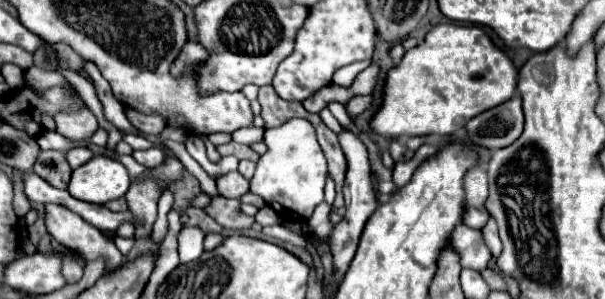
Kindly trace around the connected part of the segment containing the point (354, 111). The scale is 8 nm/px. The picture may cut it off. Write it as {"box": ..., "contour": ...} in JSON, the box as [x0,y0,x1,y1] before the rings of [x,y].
{"box":[344,95,370,117],"contour":[[[356,95],[356,97],[352,97],[344,107],[346,107],[346,113],[350,115],[350,117],[354,117],[354,115],[358,115],[358,113],[362,113],[366,107],[370,105],[370,97],[362,97],[362,95]]]}

